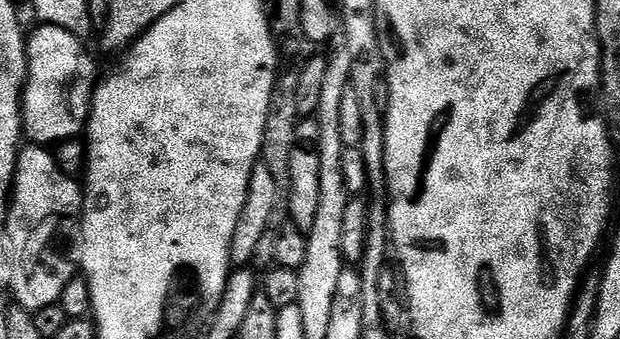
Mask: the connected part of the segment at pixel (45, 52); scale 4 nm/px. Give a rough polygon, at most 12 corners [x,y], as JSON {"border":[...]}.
{"border":[[27,36],[22,131],[33,144],[88,126],[96,63],[85,40]]}

